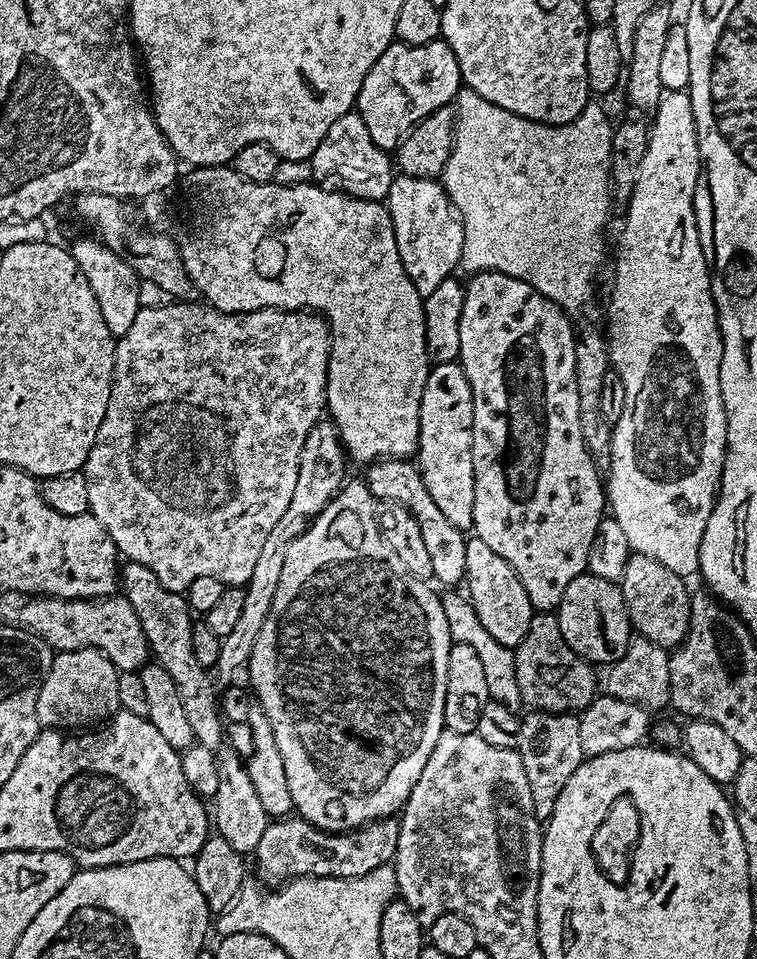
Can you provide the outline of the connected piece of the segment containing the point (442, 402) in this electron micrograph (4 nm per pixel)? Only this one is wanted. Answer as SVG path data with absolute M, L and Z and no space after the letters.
M459 363L429 367L426 386L422 390L414 456L422 482L426 482L426 490L430 490L430 498L434 498L442 515L461 530L471 529L474 518L473 430L474 398L463 368Z

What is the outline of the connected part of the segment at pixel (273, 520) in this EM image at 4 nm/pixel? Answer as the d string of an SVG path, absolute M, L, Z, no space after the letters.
M173 302L157 308L141 307L130 330L116 340L116 364L112 367L112 389L102 426L96 435L88 461L82 469L86 490L90 490L90 515L98 518L125 561L150 569L166 590L183 593L194 578L218 578L225 586L244 586L256 572L264 548L269 547L270 530L286 514L294 485L298 483L298 462L306 434L321 419L328 390L328 355L332 349L330 325L312 310L253 308L251 312L218 312L200 302Z

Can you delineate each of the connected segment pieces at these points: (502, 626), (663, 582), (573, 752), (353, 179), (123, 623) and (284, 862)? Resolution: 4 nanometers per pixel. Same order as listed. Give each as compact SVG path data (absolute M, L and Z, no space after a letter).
M473 535L466 539L466 570L464 580L468 584L467 599L471 600L474 610L478 614L478 622L486 626L486 634L498 642L502 642L507 648L515 649L522 642L522 638L530 630L530 622L534 615L534 609L530 598L526 598L526 590L522 590L522 582L518 582L518 574L482 538Z
M633 554L629 556L618 583L633 629L658 646L669 650L679 648L688 633L692 605L692 596L684 585L687 584L685 577L674 574L674 570L666 570L666 566L654 562L654 558Z
M532 710L520 721L518 746L516 751L522 758L522 766L526 770L526 782L530 782L530 802L536 819L544 822L552 815L554 802L558 802L558 794L570 782L570 774L578 770L586 757L582 750L579 734L580 716L571 712L542 712Z
M354 110L342 114L342 118L326 130L326 138L318 142L318 150L314 150L311 161L312 180L319 187L356 196L359 200L383 201L394 179L393 157L385 149L374 146L366 122L362 122Z
M113 594L102 600L63 600L57 596L33 596L13 610L11 619L35 636L41 636L56 652L75 648L98 648L116 667L116 671L134 672L149 663L148 639L140 628L140 618L134 606L123 594Z
M276 818L266 826L254 859L268 886L283 886L299 877L325 876L327 879L359 880L374 870L391 865L398 850L400 822L385 818L355 830L328 832L299 818Z

